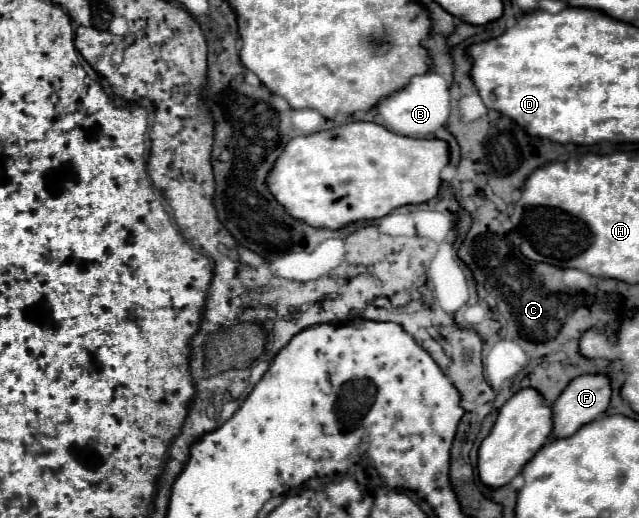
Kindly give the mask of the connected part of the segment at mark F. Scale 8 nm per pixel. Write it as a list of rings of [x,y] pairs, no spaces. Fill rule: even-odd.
[[[585,374],[575,378],[553,402],[553,438],[567,438],[581,426],[603,416],[611,400],[609,378]]]

